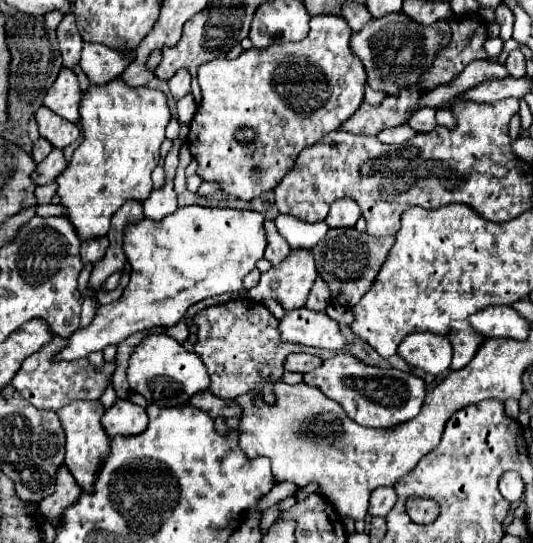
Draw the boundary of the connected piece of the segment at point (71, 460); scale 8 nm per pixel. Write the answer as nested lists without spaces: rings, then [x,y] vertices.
[[[79,400],[79,402],[71,402],[69,406],[61,408],[57,414],[59,414],[61,424],[65,428],[65,434],[67,434],[65,466],[69,468],[69,472],[73,474],[75,482],[79,484],[79,488],[83,492],[93,492],[97,472],[99,472],[101,464],[105,462],[105,458],[109,456],[109,442],[111,442],[109,436],[105,434],[103,426],[101,426],[103,406],[101,406],[99,400],[93,400],[93,402]]]

